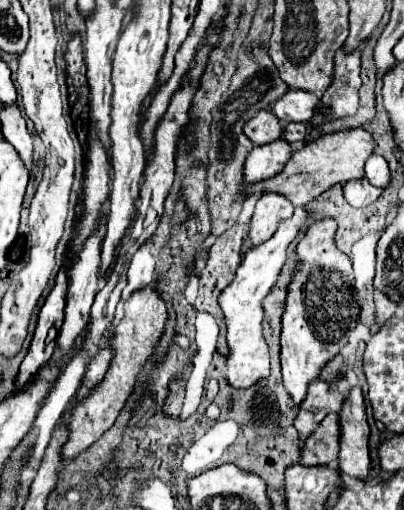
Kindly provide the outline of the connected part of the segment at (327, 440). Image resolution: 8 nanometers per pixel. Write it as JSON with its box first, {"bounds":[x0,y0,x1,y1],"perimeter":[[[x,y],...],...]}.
{"bounds":[300,414,338,466],"perimeter":[[[328,414],[324,422],[318,424],[314,434],[306,438],[300,446],[300,464],[316,466],[328,464],[338,458],[338,414]]]}

